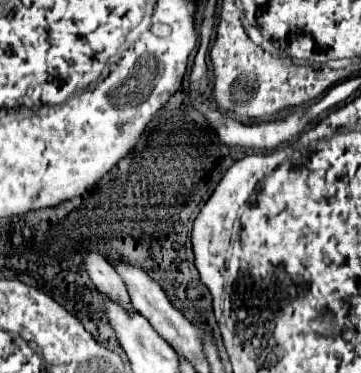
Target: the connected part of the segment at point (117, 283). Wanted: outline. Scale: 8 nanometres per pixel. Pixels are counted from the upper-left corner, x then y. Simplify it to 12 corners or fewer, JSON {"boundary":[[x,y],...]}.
{"boundary":[[84,252],[84,266],[100,292],[132,312],[126,286],[104,256]]}

